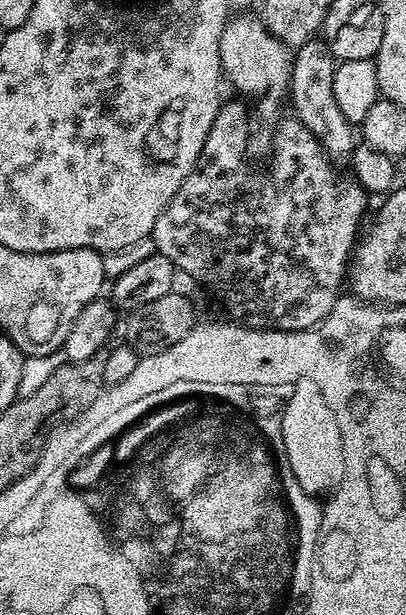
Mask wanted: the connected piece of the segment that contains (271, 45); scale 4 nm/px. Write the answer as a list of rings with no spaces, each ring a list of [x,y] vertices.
[[[233,16],[229,20],[220,40],[220,67],[227,84],[229,81],[238,92],[245,93],[240,95],[245,98],[260,97],[256,101],[256,113],[262,120],[275,122],[281,116],[280,100],[283,97],[285,100],[288,93],[290,50],[278,38],[270,35],[259,17]]]

